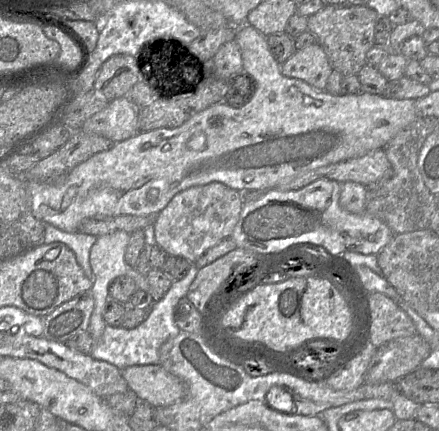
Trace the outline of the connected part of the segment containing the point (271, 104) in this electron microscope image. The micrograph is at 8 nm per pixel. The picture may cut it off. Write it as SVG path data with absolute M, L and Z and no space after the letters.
M241 25L235 40L240 48L243 72L255 83L255 91L245 105L233 108L220 102L180 127L138 132L79 164L59 184L25 180L33 216L44 224L75 233L79 232L82 221L89 218L157 216L177 193L194 186L218 182L241 193L275 189L320 167L383 149L398 132L419 117L414 99L393 99L365 92L333 95L303 80L284 76L281 65L269 49L267 37L250 25Z

